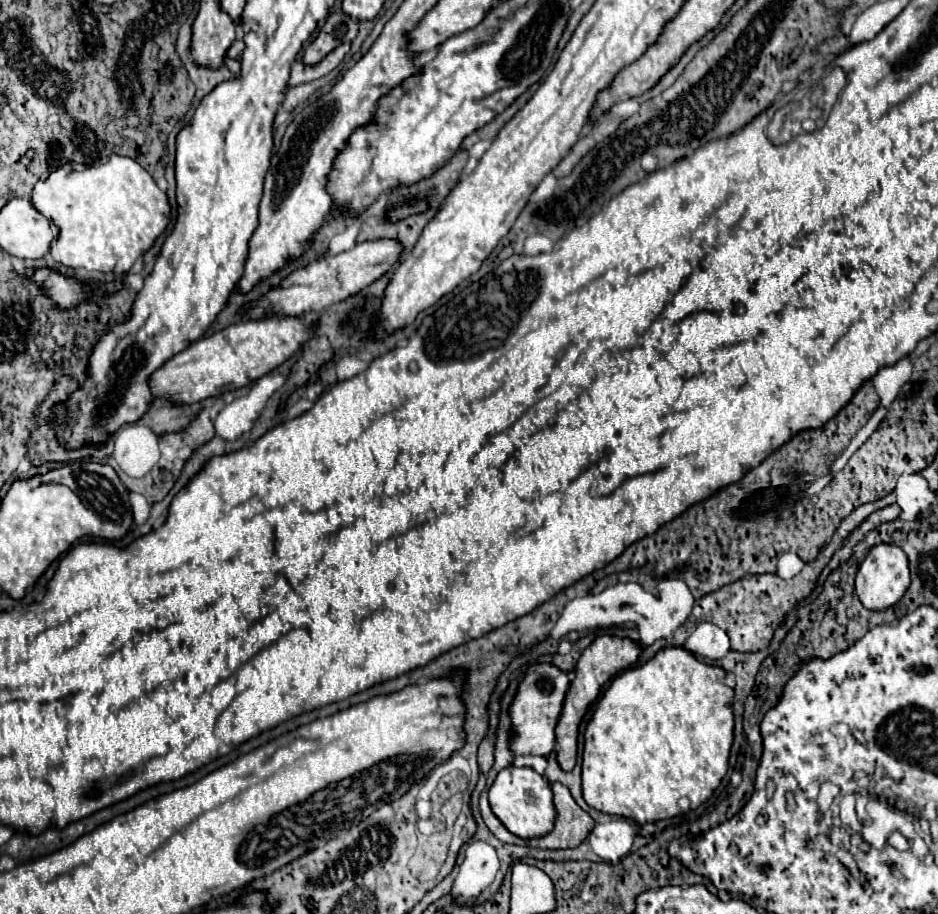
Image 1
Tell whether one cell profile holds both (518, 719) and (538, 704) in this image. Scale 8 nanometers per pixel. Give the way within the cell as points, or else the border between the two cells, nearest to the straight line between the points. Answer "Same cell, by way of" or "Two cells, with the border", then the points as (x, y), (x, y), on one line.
Same cell, by way of (520, 703)

